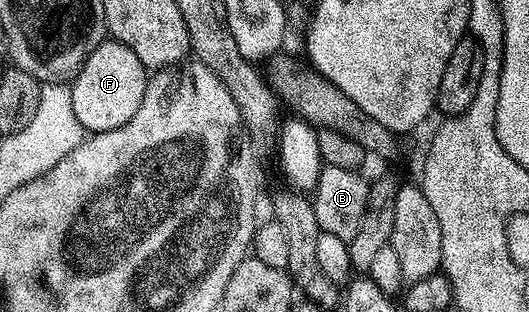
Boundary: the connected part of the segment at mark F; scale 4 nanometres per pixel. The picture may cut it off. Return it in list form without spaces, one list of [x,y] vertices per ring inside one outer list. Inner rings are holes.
[[[106,38],[86,58],[82,70],[71,81],[74,98],[74,114],[85,133],[105,132],[118,126],[126,126],[142,106],[146,94],[149,73],[144,64],[138,62],[138,54],[117,40]]]

